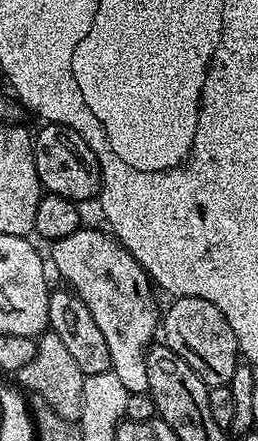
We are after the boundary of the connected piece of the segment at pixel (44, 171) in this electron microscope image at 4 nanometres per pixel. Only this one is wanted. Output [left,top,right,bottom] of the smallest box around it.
[33,122,103,201]

